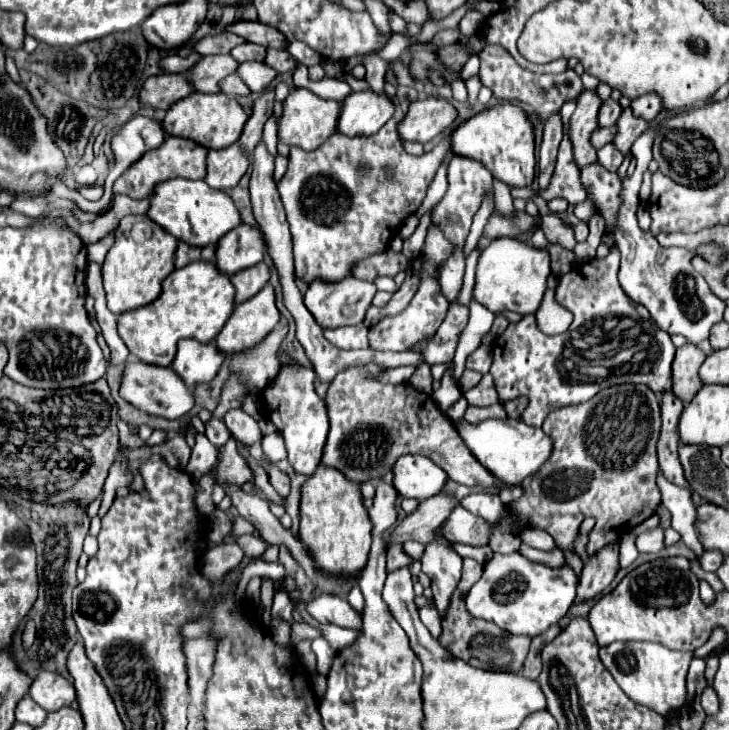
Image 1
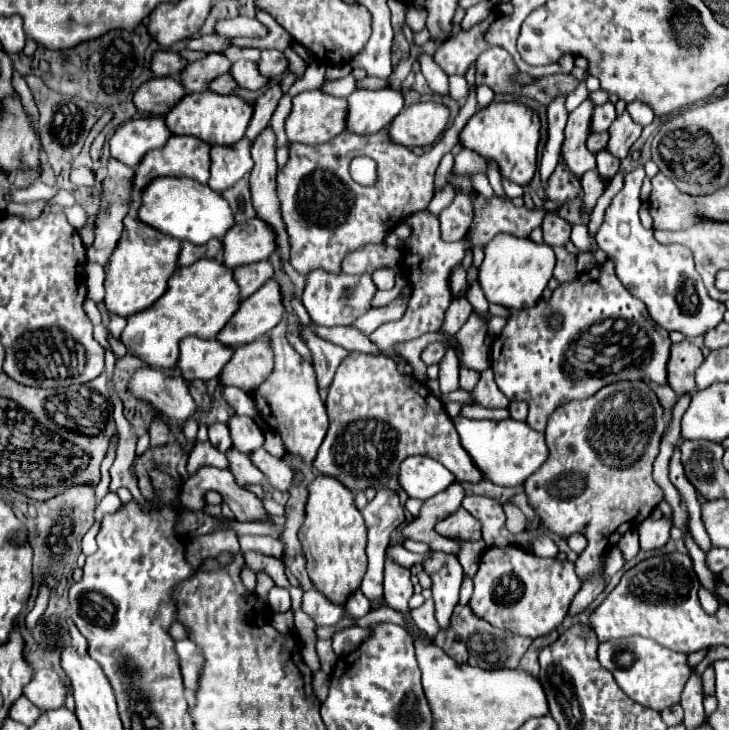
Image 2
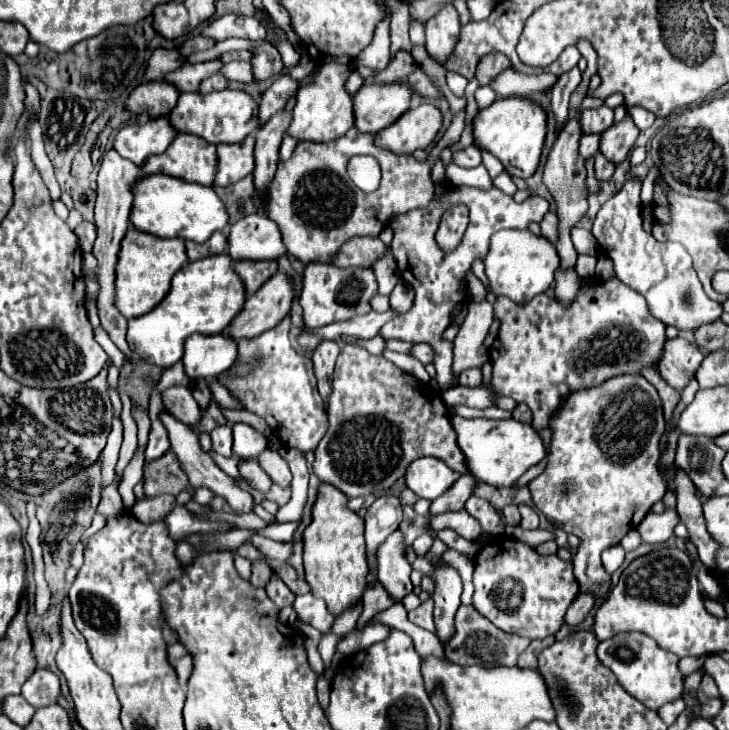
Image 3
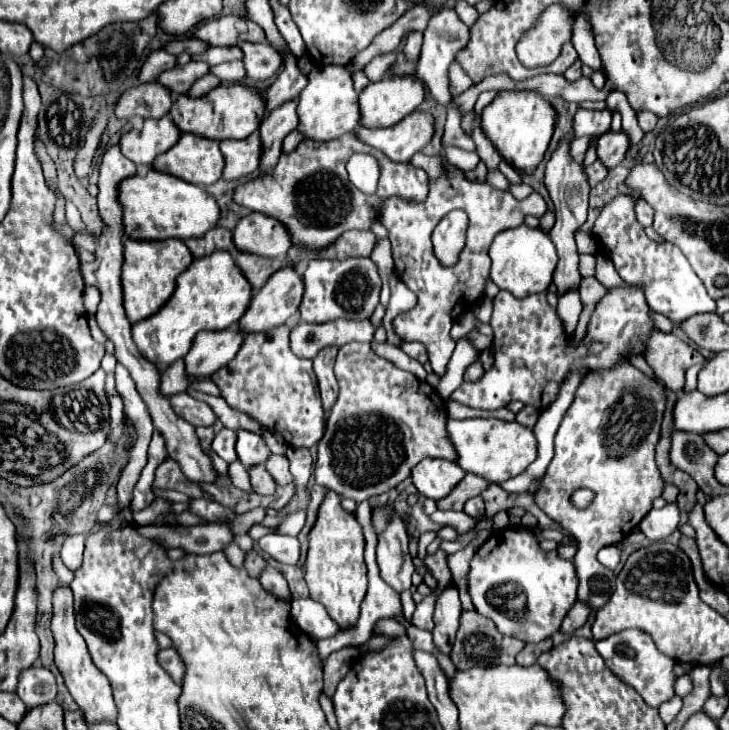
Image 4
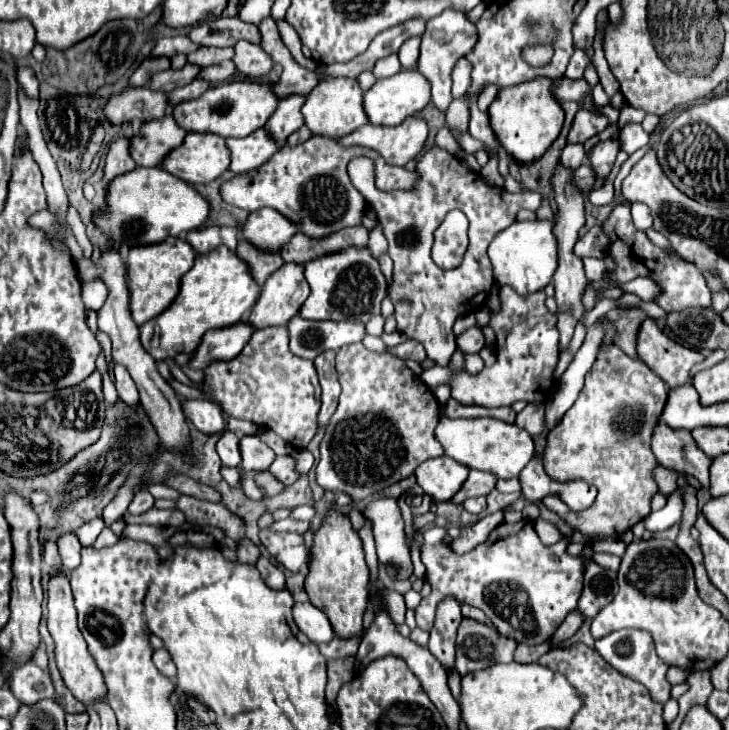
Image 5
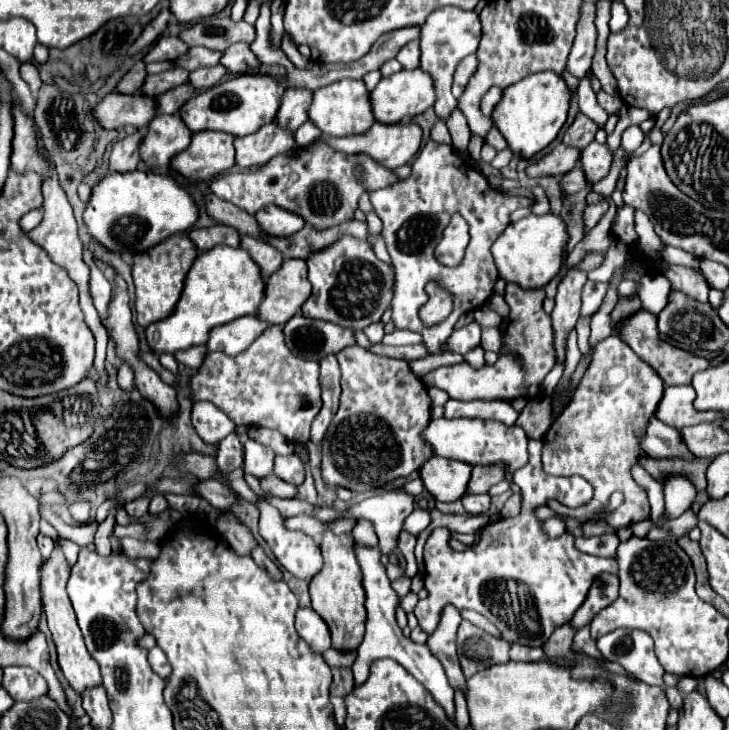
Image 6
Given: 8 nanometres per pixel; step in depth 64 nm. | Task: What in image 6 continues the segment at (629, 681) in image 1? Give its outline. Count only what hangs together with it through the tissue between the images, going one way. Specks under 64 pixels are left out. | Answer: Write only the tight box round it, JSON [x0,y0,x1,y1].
[598,628,664,686]

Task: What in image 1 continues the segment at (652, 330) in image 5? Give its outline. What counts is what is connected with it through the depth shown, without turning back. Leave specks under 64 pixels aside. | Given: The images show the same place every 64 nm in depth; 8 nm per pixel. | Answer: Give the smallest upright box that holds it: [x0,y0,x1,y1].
[672,344,706,404]

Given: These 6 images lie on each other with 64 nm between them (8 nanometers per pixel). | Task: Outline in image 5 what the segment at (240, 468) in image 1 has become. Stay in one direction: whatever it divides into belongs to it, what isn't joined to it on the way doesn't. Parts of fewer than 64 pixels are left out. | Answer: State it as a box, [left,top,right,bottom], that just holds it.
[254,470,286,496]

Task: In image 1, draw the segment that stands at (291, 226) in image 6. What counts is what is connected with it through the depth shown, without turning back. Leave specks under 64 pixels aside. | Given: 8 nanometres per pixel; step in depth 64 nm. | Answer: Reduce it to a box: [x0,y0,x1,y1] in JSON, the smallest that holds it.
[216,222,266,276]

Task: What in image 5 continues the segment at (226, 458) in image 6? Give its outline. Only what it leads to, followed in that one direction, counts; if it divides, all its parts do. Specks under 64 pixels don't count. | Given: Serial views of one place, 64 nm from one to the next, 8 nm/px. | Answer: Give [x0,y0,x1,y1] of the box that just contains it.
[216,432,240,468]

